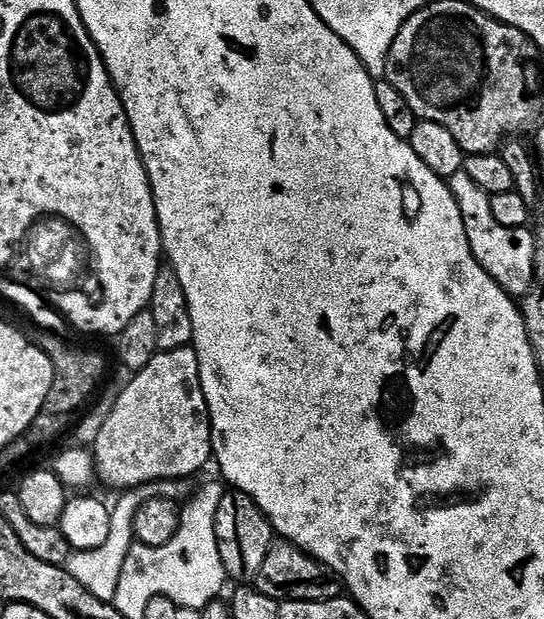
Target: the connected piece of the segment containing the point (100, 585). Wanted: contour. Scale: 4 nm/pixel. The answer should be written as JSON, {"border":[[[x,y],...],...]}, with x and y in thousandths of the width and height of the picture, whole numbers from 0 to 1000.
{"border":[[[294,777],[272,780],[221,798],[226,801],[202,821],[200,868],[178,885],[162,890],[140,889],[119,911],[125,926],[142,939],[149,939],[149,945],[156,945],[156,952],[164,952],[164,958],[171,958],[171,964],[195,974],[210,974],[211,960],[217,956],[217,940],[222,939],[222,926],[230,914],[230,903],[237,898],[241,884],[252,877],[248,869],[252,829],[263,821],[263,814],[272,813],[276,806],[303,806],[320,801],[324,798],[320,795],[322,787],[320,779]]]}

